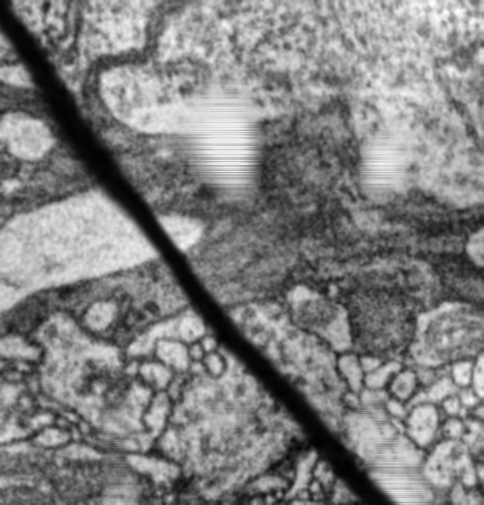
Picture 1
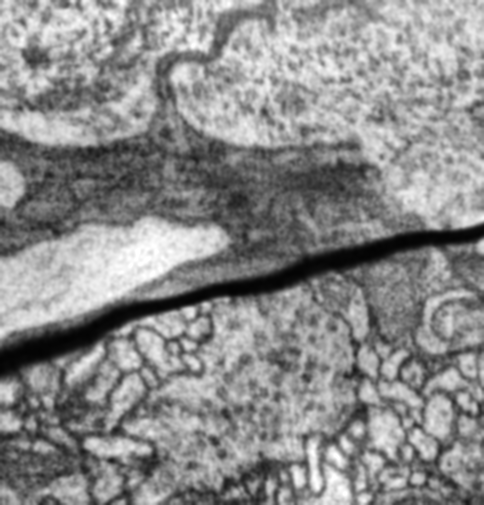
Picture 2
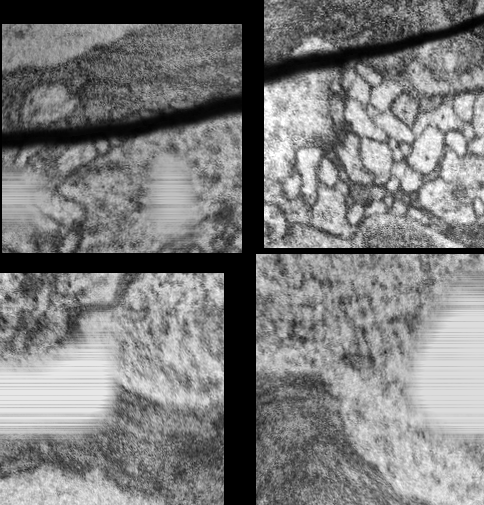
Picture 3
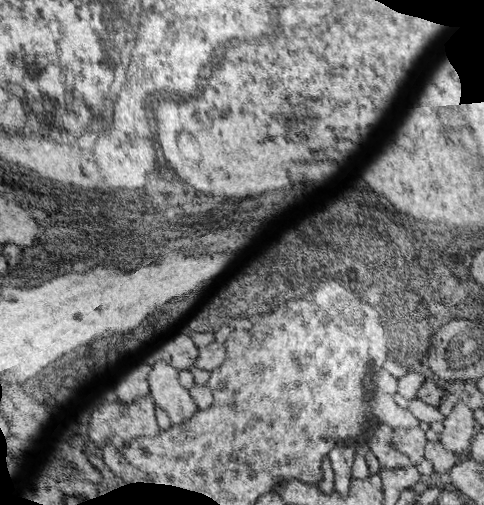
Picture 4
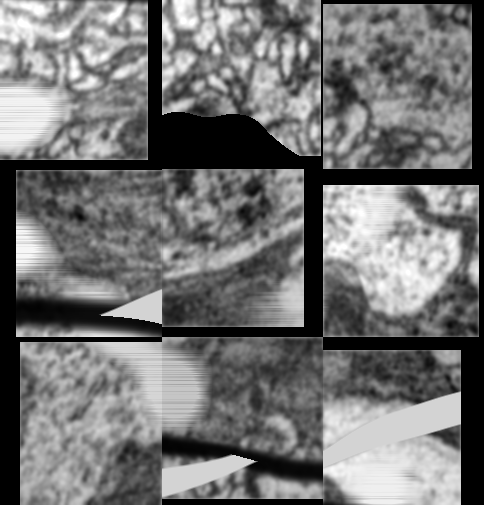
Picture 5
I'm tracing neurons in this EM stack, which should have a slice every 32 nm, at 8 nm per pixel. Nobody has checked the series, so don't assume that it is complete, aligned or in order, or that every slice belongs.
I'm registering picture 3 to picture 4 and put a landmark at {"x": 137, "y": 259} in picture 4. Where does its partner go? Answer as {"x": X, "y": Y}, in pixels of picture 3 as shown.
{"x": 83, "y": 468}

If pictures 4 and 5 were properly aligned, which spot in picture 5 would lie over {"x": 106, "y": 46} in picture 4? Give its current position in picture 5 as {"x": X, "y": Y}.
{"x": 184, "y": 177}

